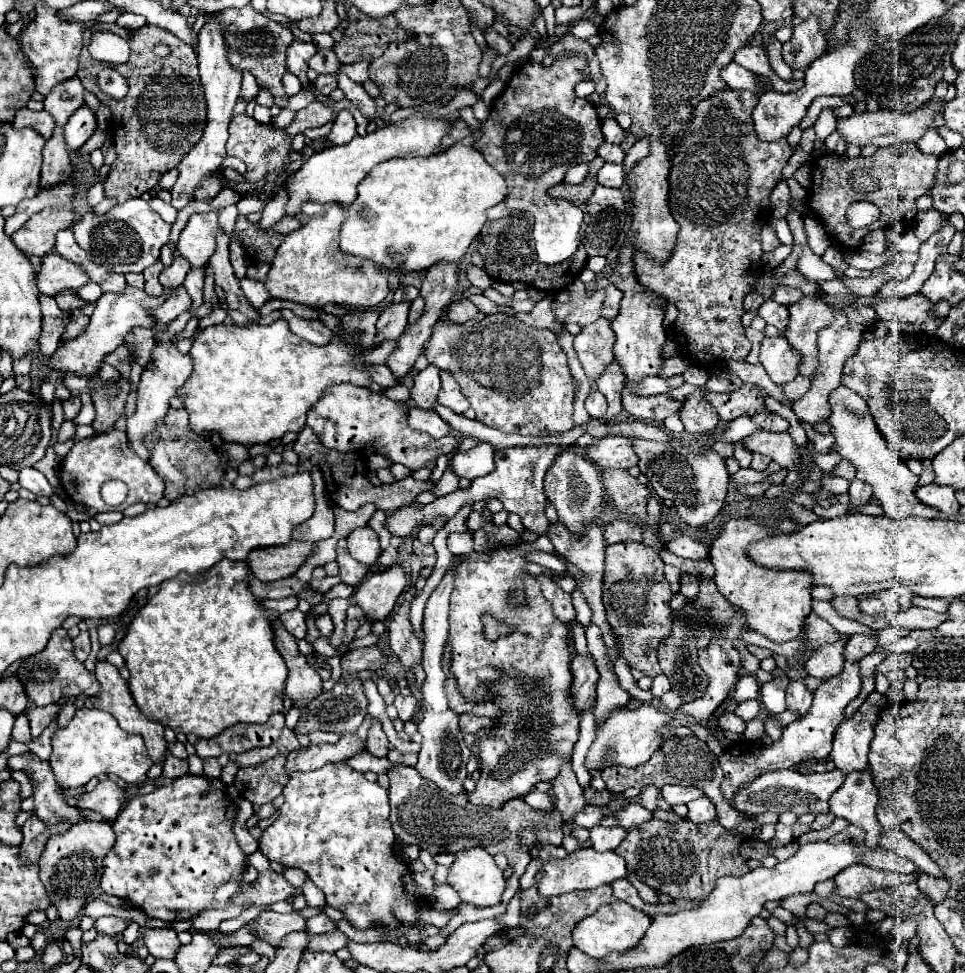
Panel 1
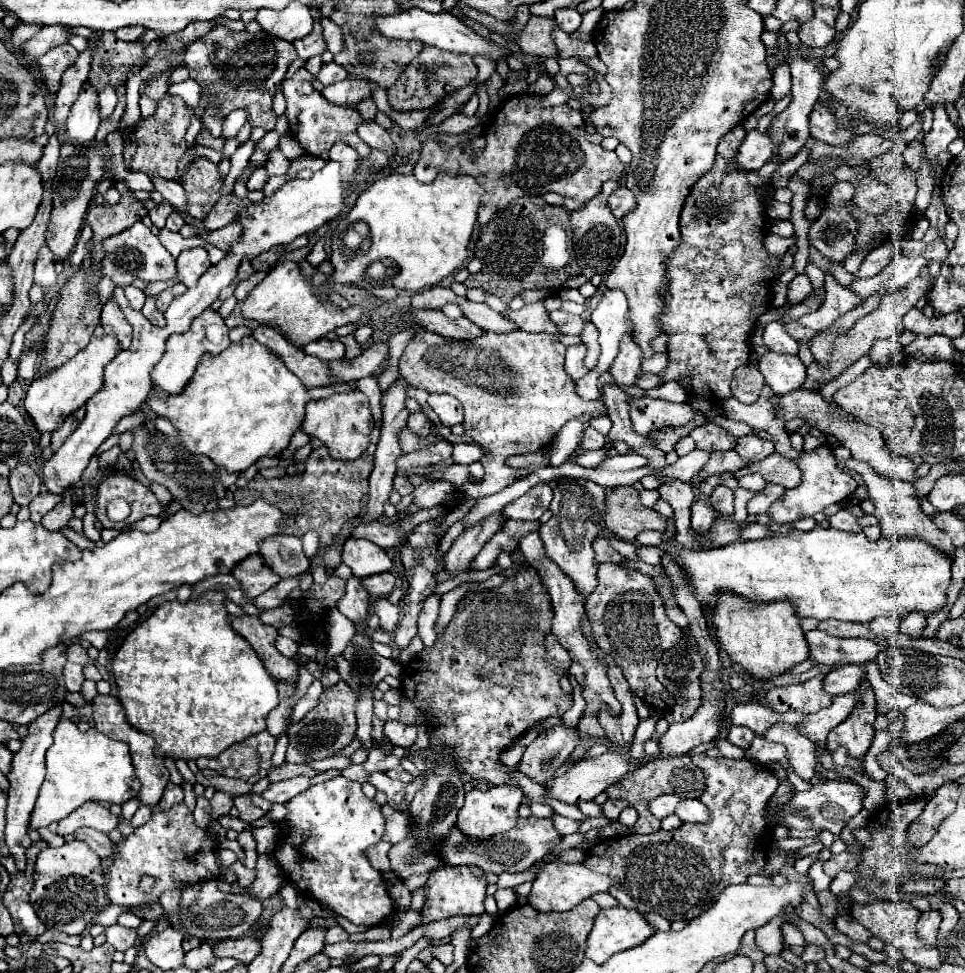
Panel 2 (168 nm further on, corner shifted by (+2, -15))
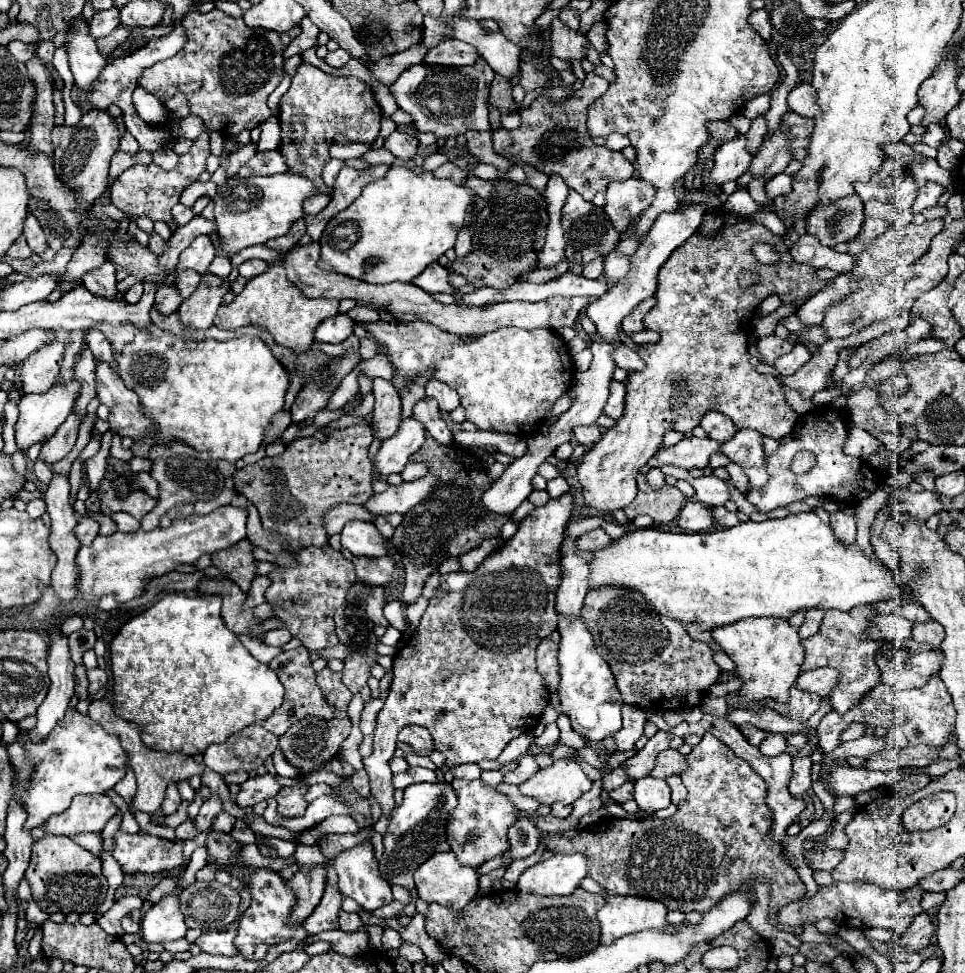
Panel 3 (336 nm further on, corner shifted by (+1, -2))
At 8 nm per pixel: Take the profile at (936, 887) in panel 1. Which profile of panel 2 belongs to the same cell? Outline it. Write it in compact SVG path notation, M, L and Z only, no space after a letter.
M936 909L922 913L918 919L918 925L916 925L918 937L928 945L936 945L936 933L938 933L940 923L942 923L942 915Z

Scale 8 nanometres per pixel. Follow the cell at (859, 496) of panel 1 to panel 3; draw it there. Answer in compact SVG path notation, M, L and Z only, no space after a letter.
M835 512L831 514L831 528L833 532L837 534L839 540L845 542L845 546L851 546L855 544L855 516L851 514L845 514L845 512Z

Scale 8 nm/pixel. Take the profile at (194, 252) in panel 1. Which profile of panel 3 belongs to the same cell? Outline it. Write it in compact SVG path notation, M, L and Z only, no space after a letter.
M197 236L191 246L187 246L181 254L179 254L179 262L177 262L177 270L195 270L199 274L205 274L209 270L209 264L215 258L215 248L213 242L209 240L209 236Z

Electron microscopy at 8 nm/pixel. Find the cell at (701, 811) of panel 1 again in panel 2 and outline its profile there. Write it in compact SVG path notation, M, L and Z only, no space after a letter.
M684 799L676 807L676 815L684 823L706 823L710 819L710 811L700 803L700 799Z

